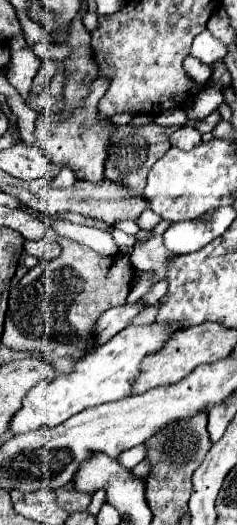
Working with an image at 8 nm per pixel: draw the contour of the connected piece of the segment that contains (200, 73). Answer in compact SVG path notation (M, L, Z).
M190 56L184 60L184 70L186 70L186 74L188 74L198 86L206 86L206 84L210 82L212 70L208 70L208 66L196 62L196 60L190 58Z

